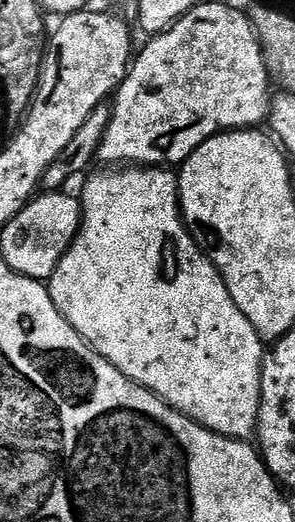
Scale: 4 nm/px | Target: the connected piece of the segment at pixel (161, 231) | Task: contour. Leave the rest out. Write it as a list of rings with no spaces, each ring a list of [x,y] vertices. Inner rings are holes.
[[[110,167],[107,173],[98,173],[95,177],[85,178],[86,186],[80,192],[82,203],[82,227],[70,250],[63,255],[56,271],[50,276],[48,288],[52,303],[62,310],[66,321],[101,357],[108,359],[125,375],[138,385],[151,389],[161,401],[167,401],[173,409],[184,416],[191,417],[204,428],[225,437],[235,437],[244,441],[255,436],[258,427],[258,412],[262,402],[262,362],[264,360],[264,342],[248,323],[244,311],[236,307],[224,279],[218,268],[211,263],[201,245],[194,240],[182,220],[182,207],[178,199],[178,173],[166,167]]]

